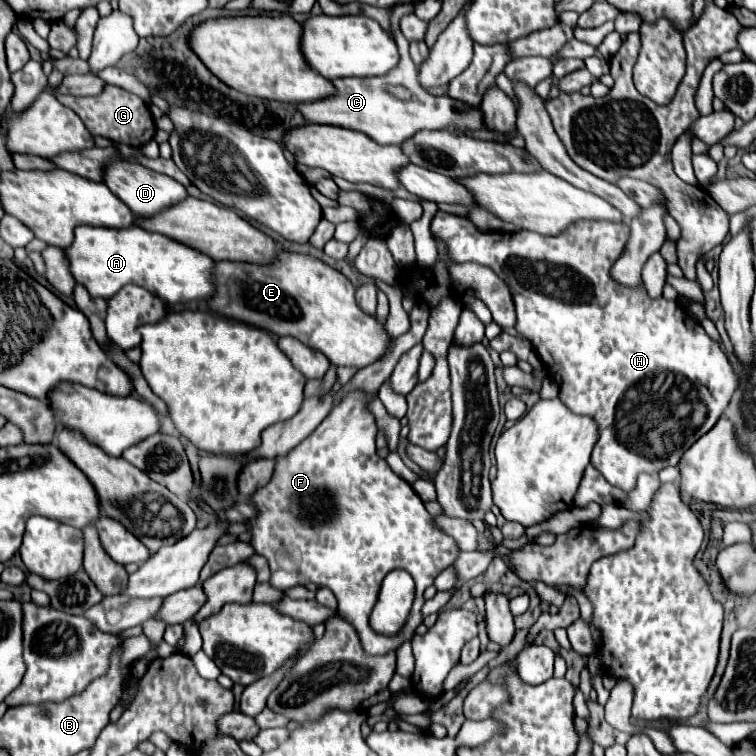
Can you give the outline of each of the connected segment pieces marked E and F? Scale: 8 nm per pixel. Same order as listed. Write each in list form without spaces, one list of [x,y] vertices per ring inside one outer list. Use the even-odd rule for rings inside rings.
[[[284,250],[280,254],[280,260],[274,260],[270,266],[244,262],[216,262],[214,282],[216,294],[210,300],[210,308],[214,312],[268,330],[276,336],[292,336],[308,348],[320,350],[334,366],[352,366],[362,370],[374,364],[378,358],[384,358],[388,354],[388,346],[392,344],[392,336],[386,332],[386,326],[378,322],[376,314],[366,314],[364,310],[360,310],[354,298],[356,288],[352,286],[352,282],[342,272],[326,266],[314,256],[302,256]]]
[[[348,394],[340,404],[332,408],[332,412],[304,442],[300,442],[286,456],[276,458],[272,480],[250,496],[250,502],[256,508],[256,516],[248,520],[248,532],[252,536],[250,544],[256,554],[262,554],[270,564],[270,584],[276,590],[286,592],[288,588],[306,582],[330,588],[338,600],[340,618],[356,628],[364,652],[370,656],[384,656],[414,638],[416,628],[424,622],[424,590],[432,586],[438,572],[442,572],[456,560],[460,550],[456,542],[434,524],[434,516],[428,514],[414,488],[406,480],[396,476],[386,460],[378,458],[374,444],[376,432],[378,428],[372,420],[372,414],[366,410],[364,394]],[[394,568],[404,568],[412,574],[416,582],[416,598],[406,628],[394,638],[386,638],[374,634],[368,624],[368,616],[378,600],[382,578]]]

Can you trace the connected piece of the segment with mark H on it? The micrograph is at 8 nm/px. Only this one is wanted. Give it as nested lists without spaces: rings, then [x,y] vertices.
[[[438,210],[432,224],[430,224],[432,236],[440,242],[444,242],[446,246],[446,254],[448,260],[454,264],[464,264],[464,262],[476,262],[482,266],[488,266],[496,272],[496,276],[500,276],[506,286],[510,288],[514,306],[516,306],[516,328],[524,334],[524,338],[528,338],[532,342],[532,346],[536,348],[540,360],[546,366],[546,372],[550,374],[550,378],[558,384],[560,388],[560,400],[574,412],[574,414],[584,414],[596,420],[598,428],[600,428],[600,438],[592,450],[592,466],[596,470],[600,470],[600,474],[606,478],[606,482],[610,482],[612,486],[628,492],[636,486],[636,476],[640,472],[660,472],[666,466],[678,466],[682,454],[698,440],[702,438],[706,432],[712,430],[712,426],[718,422],[718,418],[722,416],[722,412],[726,410],[728,402],[732,400],[732,394],[736,392],[736,388],[740,386],[740,376],[734,372],[732,364],[728,362],[726,354],[720,350],[720,346],[710,340],[710,336],[704,332],[704,328],[686,314],[686,310],[674,302],[674,300],[664,300],[662,296],[658,300],[650,300],[646,296],[646,290],[630,290],[626,286],[620,286],[618,282],[614,282],[610,278],[610,266],[618,260],[618,256],[624,250],[624,244],[628,240],[628,226],[626,224],[614,224],[614,222],[576,222],[576,226],[570,226],[568,230],[564,230],[560,236],[544,236],[538,232],[530,232],[530,230],[520,230],[520,232],[480,232],[478,228],[472,226],[470,220],[466,220],[464,216],[454,216],[448,212]]]

